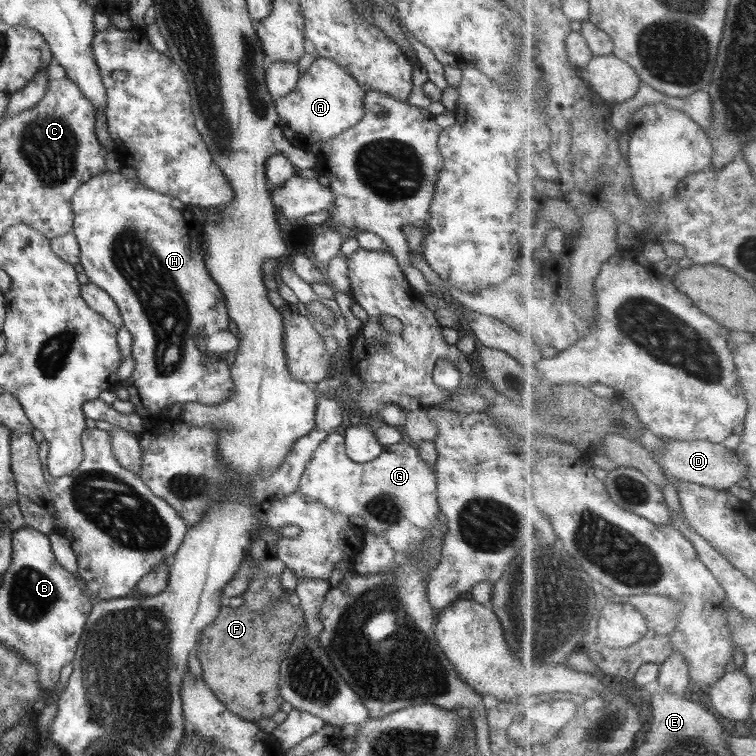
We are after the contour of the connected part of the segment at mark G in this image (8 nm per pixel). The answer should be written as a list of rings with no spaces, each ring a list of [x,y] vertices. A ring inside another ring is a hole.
[[[334,430],[329,434],[327,440],[318,445],[313,458],[308,461],[308,465],[302,473],[298,494],[318,500],[324,506],[332,508],[334,512],[340,512],[347,517],[360,516],[366,524],[364,531],[370,530],[370,532],[380,534],[399,557],[418,555],[420,546],[428,538],[432,538],[430,530],[438,526],[438,514],[441,514],[437,501],[438,483],[436,483],[435,467],[422,460],[422,457],[418,455],[418,447],[410,444],[407,440],[389,445],[380,456],[364,464],[358,464],[348,458],[344,443],[345,439],[341,430]]]

